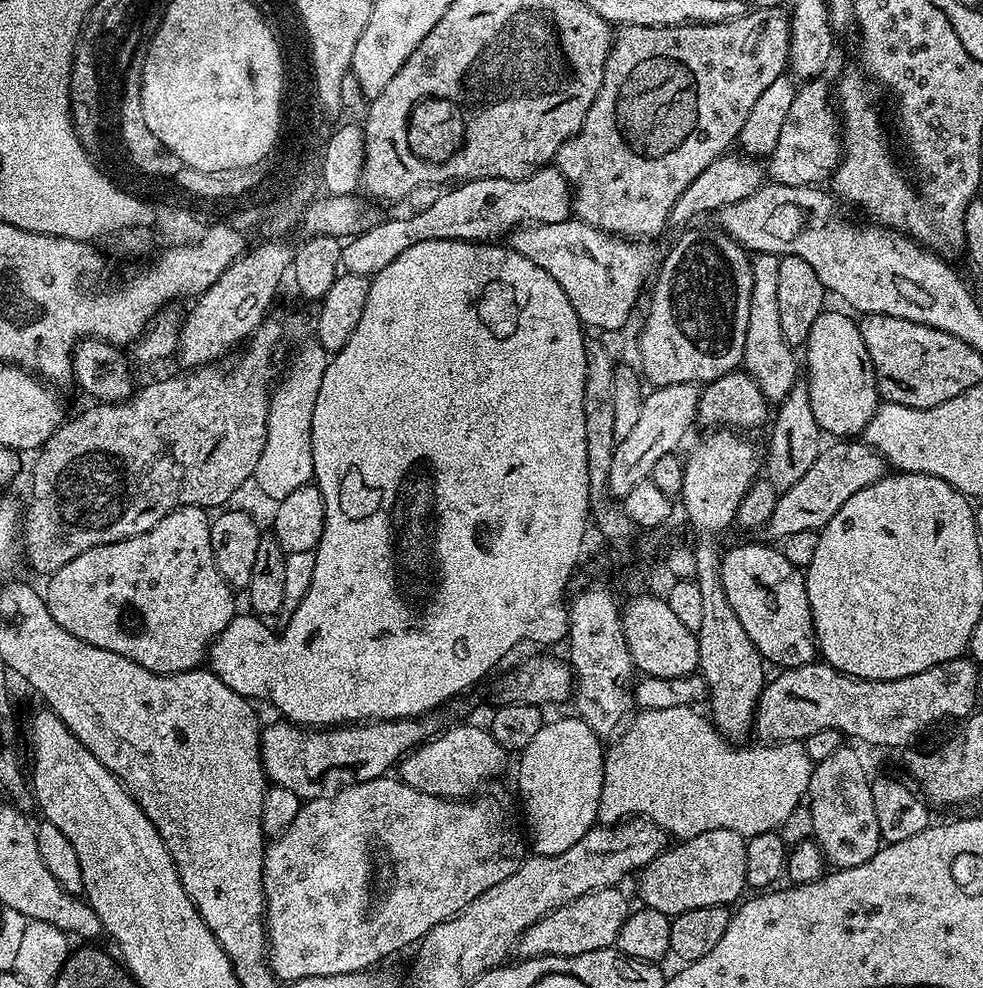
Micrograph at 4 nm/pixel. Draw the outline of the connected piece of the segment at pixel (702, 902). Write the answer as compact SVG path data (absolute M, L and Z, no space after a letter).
M725 828L673 843L658 853L639 873L639 903L669 918L686 910L701 909L702 906L731 905L730 902L746 888L746 844L745 837Z

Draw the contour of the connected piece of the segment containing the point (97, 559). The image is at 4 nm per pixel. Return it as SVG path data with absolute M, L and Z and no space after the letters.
M186 506L166 514L146 534L78 554L74 562L66 562L62 570L47 577L48 592L43 597L50 614L54 614L54 622L62 630L70 630L74 638L82 638L82 642L102 650L114 650L114 654L122 654L122 658L130 658L130 662L138 662L138 666L151 672L175 674L201 667L212 641L238 615L237 593L221 578L214 562L211 529L212 520L205 509Z

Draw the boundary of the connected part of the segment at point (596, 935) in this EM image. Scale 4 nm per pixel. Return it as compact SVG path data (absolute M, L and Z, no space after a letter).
M614 887L587 892L582 894L582 898L546 914L520 936L518 952L521 953L519 955L524 958L549 954L577 956L613 947L618 938L618 930L622 930L622 922L626 922L630 911L628 900L620 891L619 887Z

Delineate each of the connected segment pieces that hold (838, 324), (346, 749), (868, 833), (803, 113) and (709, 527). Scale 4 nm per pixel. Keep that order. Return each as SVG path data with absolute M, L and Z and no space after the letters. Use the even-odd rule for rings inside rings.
M821 312L814 326L810 326L806 345L810 410L814 410L814 418L818 418L821 433L828 435L829 432L832 438L859 437L882 403L874 362L870 350L866 350L866 342L862 342L860 325L844 312Z
M425 714L419 718L411 716L401 720L373 720L371 722L357 722L343 726L329 726L326 728L310 728L298 724L279 722L263 729L260 733L260 757L264 760L264 775L275 787L294 790L301 801L317 800L341 792L349 788L352 783L361 784L371 780L379 780L385 775L388 767L408 755L409 752L420 747L425 740L439 736L446 727L446 721L440 714ZM351 768L356 768L356 776L352 776Z
M842 746L830 754L830 758L822 758L815 761L808 787L810 807L813 816L812 835L820 853L824 855L825 861L833 869L849 868L850 866L862 866L882 846L880 839L880 819L874 810L874 794L872 793L872 780L864 769L864 760L849 746Z
M816 77L797 89L778 142L766 162L766 174L773 183L811 187L825 183L835 172L842 155L842 136L833 101L828 101L830 88L826 81Z
M716 430L713 436L708 436L684 460L684 477L679 499L684 500L684 512L688 520L704 536L712 536L715 532L724 532L728 527L733 527L738 502L746 498L746 490L762 472L762 456L756 453L756 448L747 440L747 435L736 430Z

